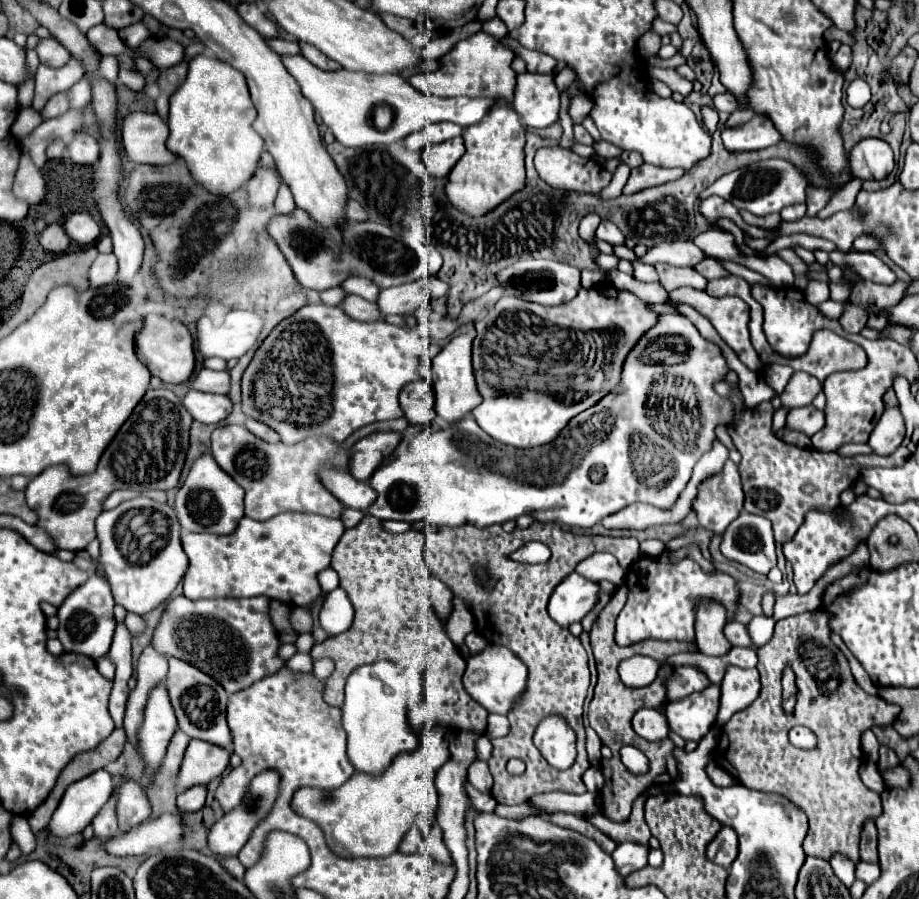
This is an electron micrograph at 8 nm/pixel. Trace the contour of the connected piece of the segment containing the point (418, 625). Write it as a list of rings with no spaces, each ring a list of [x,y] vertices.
[[[369,514],[361,524],[345,530],[341,536],[333,550],[331,568],[339,574],[339,586],[347,592],[355,608],[355,620],[341,636],[313,646],[313,660],[331,658],[335,662],[335,670],[325,682],[323,698],[329,706],[341,708],[343,680],[347,674],[361,664],[389,660],[409,676],[406,682],[413,688],[408,691],[407,709],[419,708],[425,715],[433,714],[431,720],[439,722],[439,726],[481,734],[485,730],[487,710],[467,696],[462,683],[465,660],[447,636],[447,622],[435,614],[431,605],[430,570],[423,557],[424,544],[423,532],[389,534],[381,528],[381,520]]]

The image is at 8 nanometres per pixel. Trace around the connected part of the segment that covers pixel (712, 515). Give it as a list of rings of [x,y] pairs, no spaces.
[[[731,460],[725,462],[725,468],[717,476],[709,476],[709,480],[701,482],[693,510],[701,526],[709,526],[715,534],[723,534],[723,530],[739,516],[743,510],[743,490],[737,466]]]

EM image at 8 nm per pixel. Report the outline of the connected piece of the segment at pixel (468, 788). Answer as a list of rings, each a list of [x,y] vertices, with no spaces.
[[[468,780],[465,782],[465,791],[468,795],[471,806],[475,806],[479,812],[493,812],[497,802],[493,800],[493,796],[485,796],[485,793],[474,788]]]

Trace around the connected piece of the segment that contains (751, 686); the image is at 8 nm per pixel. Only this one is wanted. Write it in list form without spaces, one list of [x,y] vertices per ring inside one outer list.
[[[729,666],[721,682],[721,706],[715,728],[723,726],[735,712],[745,710],[753,700],[757,700],[759,688],[761,680],[757,668],[743,670],[737,666]]]

